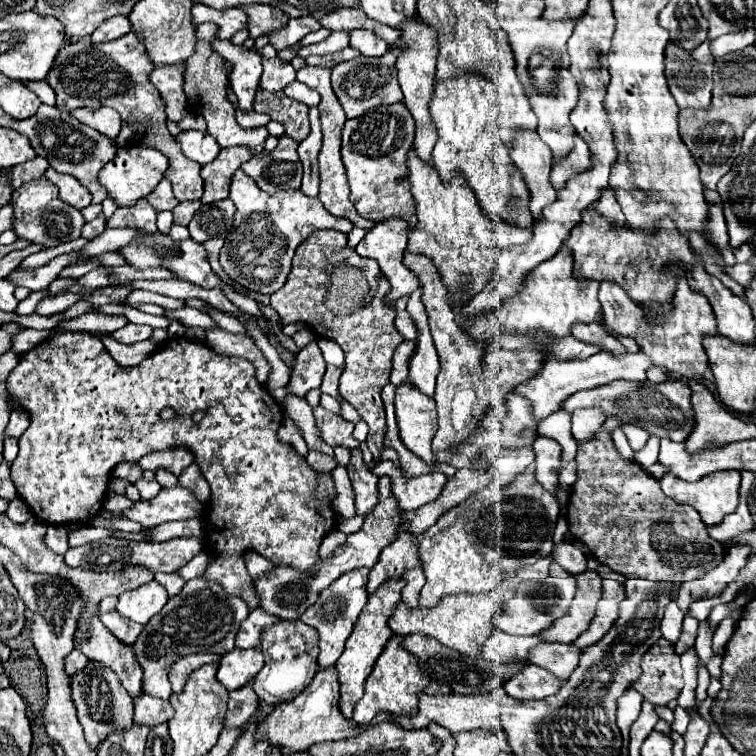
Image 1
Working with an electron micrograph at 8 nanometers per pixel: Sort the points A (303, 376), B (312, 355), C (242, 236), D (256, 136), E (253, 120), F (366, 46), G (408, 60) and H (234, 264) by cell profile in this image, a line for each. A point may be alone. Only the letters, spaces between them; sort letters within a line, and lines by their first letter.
A B
C H
D
E
F
G

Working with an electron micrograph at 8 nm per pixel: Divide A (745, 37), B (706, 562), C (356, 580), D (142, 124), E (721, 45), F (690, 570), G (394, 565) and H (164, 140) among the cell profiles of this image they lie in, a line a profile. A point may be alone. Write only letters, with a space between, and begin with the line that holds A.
A E
B F
C
D H
G

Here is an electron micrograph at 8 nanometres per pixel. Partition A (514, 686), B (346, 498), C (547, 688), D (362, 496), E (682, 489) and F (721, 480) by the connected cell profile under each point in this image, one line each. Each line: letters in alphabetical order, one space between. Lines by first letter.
A C
B
D
E F

